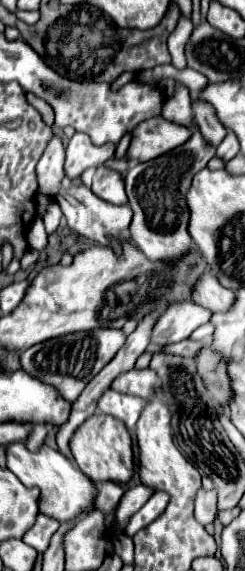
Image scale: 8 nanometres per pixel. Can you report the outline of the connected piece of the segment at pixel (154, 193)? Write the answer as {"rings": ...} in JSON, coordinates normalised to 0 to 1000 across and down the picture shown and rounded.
{"rings":[[[816,231],[784,242],[604,284],[563,284],[514,305],[514,340],[547,382],[531,392],[531,417],[596,445],[604,455],[727,455],[751,441],[784,438],[784,417],[767,413],[767,361],[759,336],[776,329],[784,308],[841,294],[849,280],[882,273],[882,263],[841,252]]]}

